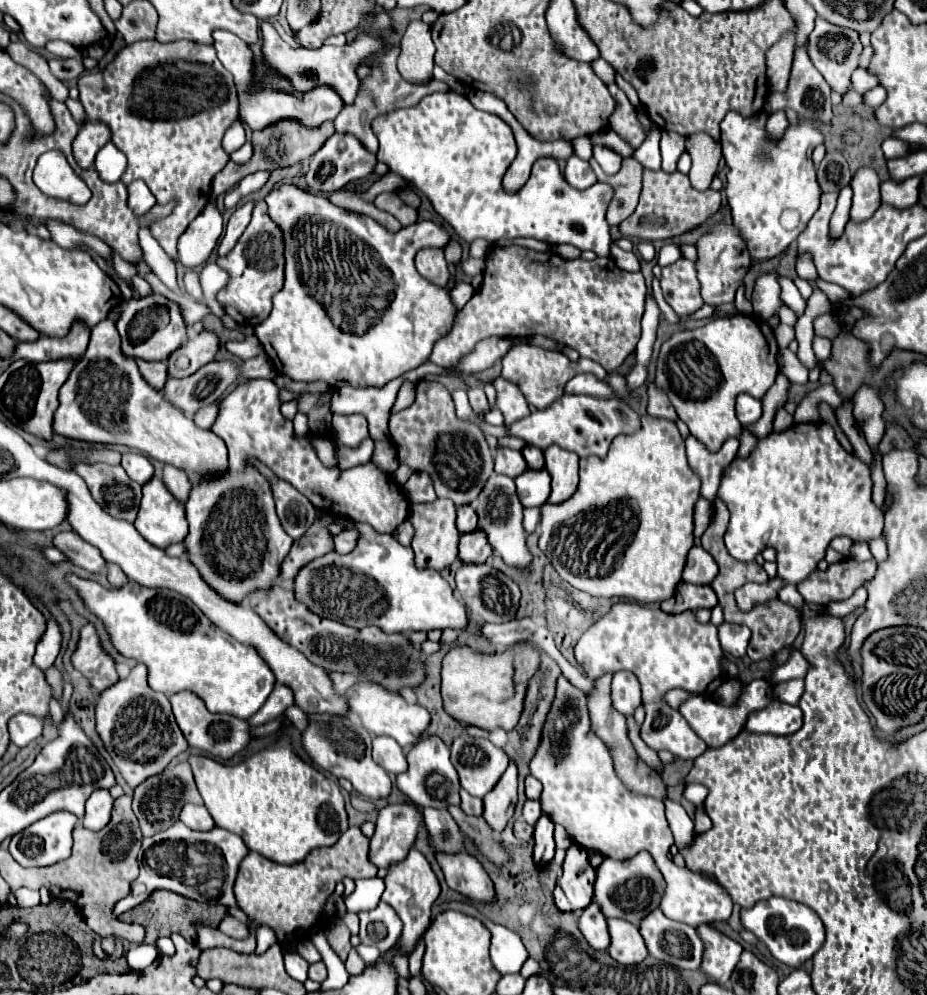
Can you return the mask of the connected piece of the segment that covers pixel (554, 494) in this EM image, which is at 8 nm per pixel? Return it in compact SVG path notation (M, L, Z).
M551 444L545 450L545 468L549 470L551 482L551 496L547 502L563 502L575 494L579 478L577 478L579 456L571 450L565 450L557 444Z

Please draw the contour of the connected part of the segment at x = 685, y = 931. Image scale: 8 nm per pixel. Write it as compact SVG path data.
M653 910L643 918L639 930L651 956L685 970L697 970L701 966L703 942L693 926L675 922L661 910Z

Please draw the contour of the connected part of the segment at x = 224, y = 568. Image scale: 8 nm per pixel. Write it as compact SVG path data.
M243 380L229 396L225 396L219 402L217 418L209 430L227 444L229 468L219 476L209 476L209 478L199 480L193 486L189 500L185 504L187 522L189 522L189 534L185 538L187 560L199 570L201 578L221 598L235 602L235 604L245 604L247 596L251 592L269 590L275 584L281 562L285 560L285 556L289 554L291 544L293 544L293 538L283 530L279 516L275 514L273 492L271 492L269 480L263 474L259 474L259 470L255 470L255 466L251 466L247 462L249 458L259 460L279 480L285 480L291 486L295 486L297 490L301 490L301 494L307 496L313 502L313 506L319 508L321 512L345 516L347 520L369 524L373 530L377 530L381 534L393 534L397 530L399 522L403 524L409 516L409 500L407 500L405 492L399 488L399 484L391 478L391 474L379 470L373 462L353 466L349 470L339 470L339 466L325 466L315 452L309 432L305 436L301 436L301 440L295 438L293 422L287 420L279 412L279 406L281 406L279 388L271 380Z

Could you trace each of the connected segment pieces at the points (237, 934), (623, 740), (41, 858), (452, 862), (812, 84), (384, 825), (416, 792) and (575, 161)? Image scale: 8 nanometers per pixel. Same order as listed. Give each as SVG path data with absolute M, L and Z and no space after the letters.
M227 916L227 918L219 924L219 930L221 930L223 934L231 936L231 938L239 938L239 940L247 938L247 926L241 924L239 920L235 920L233 916Z
M607 674L605 678L599 678L595 680L595 694L589 698L589 720L591 720L591 730L609 746L611 750L611 756L613 756L613 764L615 764L615 772L617 776L621 778L621 782L637 792L637 794L647 794L647 796L655 796L659 800L665 798L665 786L661 784L659 776L655 772L651 772L649 768L645 768L643 760L637 756L631 740L629 740L629 732L627 732L627 720L617 712L613 710L611 706L611 698L607 694L607 686L611 684L611 674Z
M65 810L49 814L37 820L35 824L31 824L29 828L25 828L23 832L15 834L9 842L9 852L21 866L51 866L55 862L61 862L71 856L71 846L73 846L71 830L75 822L77 822L77 816Z
M467 852L437 854L437 862L439 862L439 866L445 874L447 886L451 890L461 892L463 896L467 896L475 902L495 904L495 900L497 900L495 886L475 856L471 856Z
M807 42L801 44L795 50L793 56L793 68L791 68L791 76L787 82L787 90L785 92L773 92L769 96L769 112L779 112L785 108L795 110L801 118L819 118L823 122L829 122L833 112L831 112L831 86L825 82L825 78L821 76L821 72L813 66L809 54L807 54Z
M413 802L387 804L385 808L381 808L377 818L377 830L371 838L371 862L375 862L375 866L379 868L389 866L391 862L401 862L409 854L411 846L415 844L421 822L423 822L423 812Z
M435 736L421 738L419 744L415 744L407 752L407 762L409 770L397 776L397 786L403 790L403 794L417 802L423 808L449 808L449 806L459 806L461 796L461 784L459 776L455 772L455 766L449 760L449 748Z
M575 156L567 158L565 180L567 180L573 188L577 188L577 190L585 190L585 188L589 188L589 186L593 186L593 184L597 182L597 178L595 178L589 162L585 162L585 160L581 160L581 158L575 158Z

